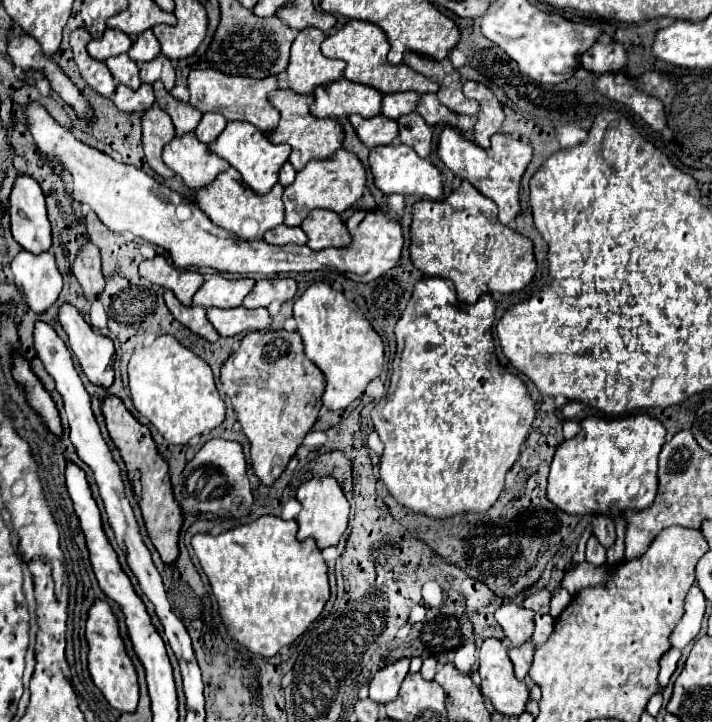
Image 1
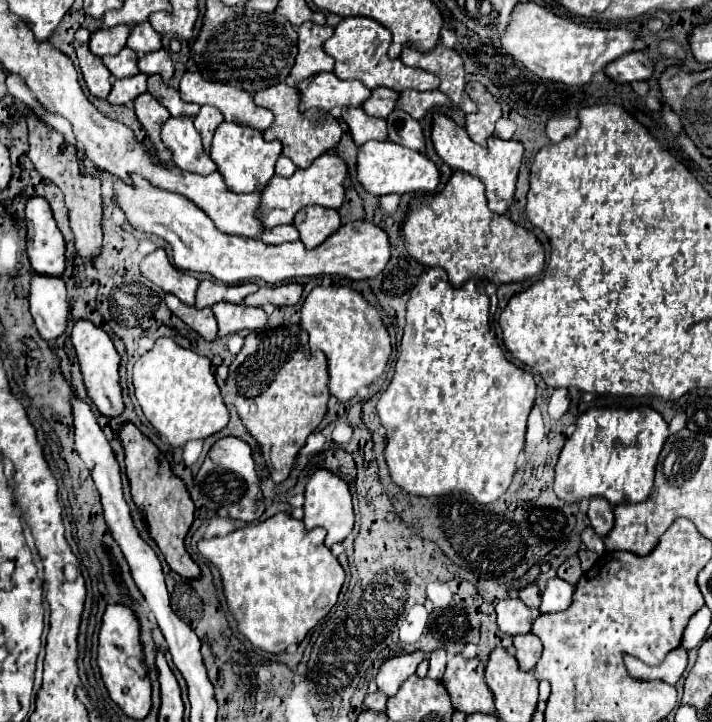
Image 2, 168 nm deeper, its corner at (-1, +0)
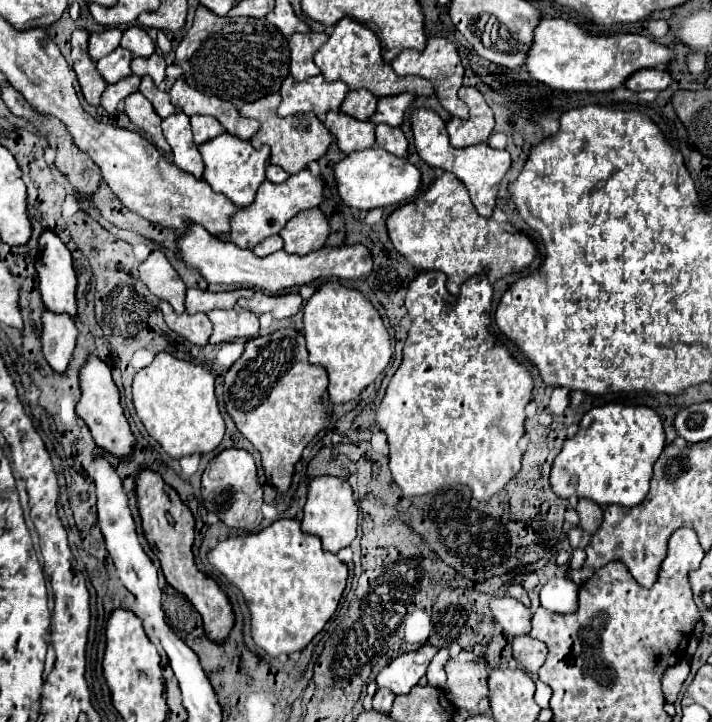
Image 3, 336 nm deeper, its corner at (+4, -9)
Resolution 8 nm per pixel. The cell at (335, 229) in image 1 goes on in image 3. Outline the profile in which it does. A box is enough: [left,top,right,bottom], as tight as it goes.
[279,208,329,254]

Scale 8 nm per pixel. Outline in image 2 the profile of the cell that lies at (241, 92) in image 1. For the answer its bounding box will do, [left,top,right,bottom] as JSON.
[180,73,274,131]

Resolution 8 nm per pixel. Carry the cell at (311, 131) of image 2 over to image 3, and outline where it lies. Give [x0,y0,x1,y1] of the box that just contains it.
[239,94,333,174]

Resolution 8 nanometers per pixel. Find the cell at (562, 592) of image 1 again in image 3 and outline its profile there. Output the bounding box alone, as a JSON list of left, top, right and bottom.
[541,578,579,614]

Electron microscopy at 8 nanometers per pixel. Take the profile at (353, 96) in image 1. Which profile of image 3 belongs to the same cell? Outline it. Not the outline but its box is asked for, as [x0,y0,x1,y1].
[277,76,347,116]

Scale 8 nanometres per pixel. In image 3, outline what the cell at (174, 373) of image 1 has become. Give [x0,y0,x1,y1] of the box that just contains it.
[133,352,225,458]

